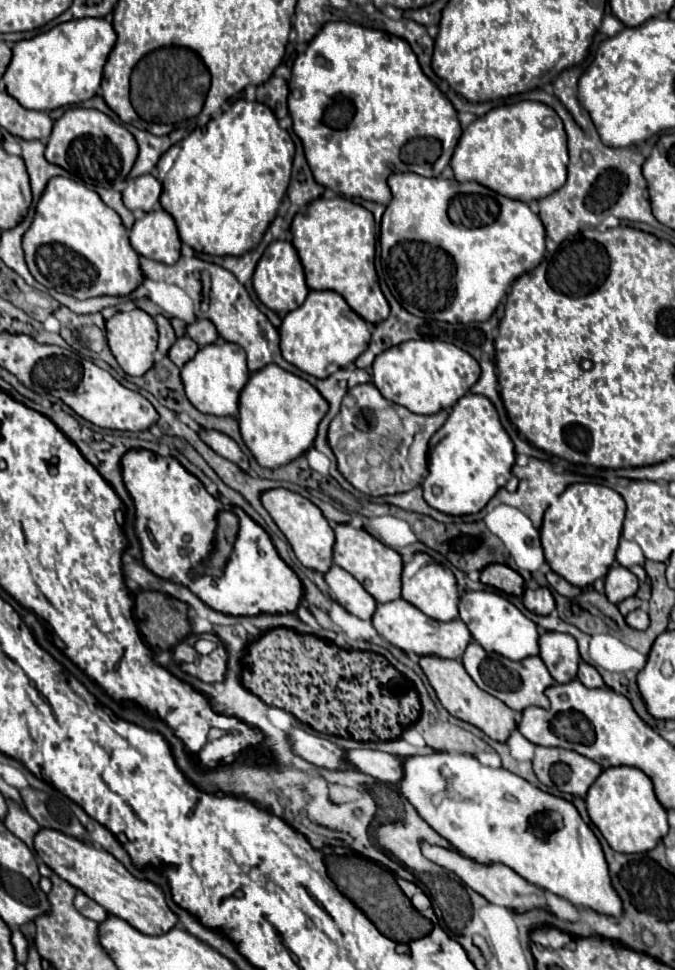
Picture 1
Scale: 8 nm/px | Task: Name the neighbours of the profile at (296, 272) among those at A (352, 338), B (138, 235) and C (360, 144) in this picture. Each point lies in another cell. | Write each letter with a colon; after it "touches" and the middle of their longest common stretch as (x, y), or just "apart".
A: touches (297, 306)
B: apart
C: apart

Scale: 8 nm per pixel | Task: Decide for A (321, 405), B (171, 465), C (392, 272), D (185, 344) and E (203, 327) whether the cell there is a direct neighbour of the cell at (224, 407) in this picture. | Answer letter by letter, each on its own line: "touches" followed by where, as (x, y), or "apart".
A: touches (240, 395)
B: apart
C: apart
D: touches (191, 358)
E: touches (210, 344)

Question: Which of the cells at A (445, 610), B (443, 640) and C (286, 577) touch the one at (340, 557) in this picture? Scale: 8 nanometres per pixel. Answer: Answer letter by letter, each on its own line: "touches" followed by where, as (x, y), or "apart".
A: touches (401, 580)
B: touches (388, 601)
C: apart

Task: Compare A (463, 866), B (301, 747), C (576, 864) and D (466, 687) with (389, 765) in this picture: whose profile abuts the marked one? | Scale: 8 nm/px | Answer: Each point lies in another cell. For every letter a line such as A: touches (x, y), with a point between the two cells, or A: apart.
A: apart
B: touches (345, 760)
C: touches (401, 772)
D: apart

